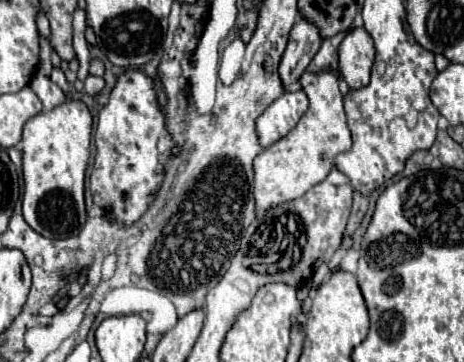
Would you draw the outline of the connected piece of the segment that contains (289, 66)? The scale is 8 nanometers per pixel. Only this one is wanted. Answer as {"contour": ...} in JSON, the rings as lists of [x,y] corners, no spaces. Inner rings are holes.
{"contour":[[[300,17],[294,29],[290,31],[290,41],[280,61],[280,77],[286,87],[300,79],[300,75],[306,71],[310,59],[320,49],[320,45],[322,45],[320,29],[312,21]]]}

